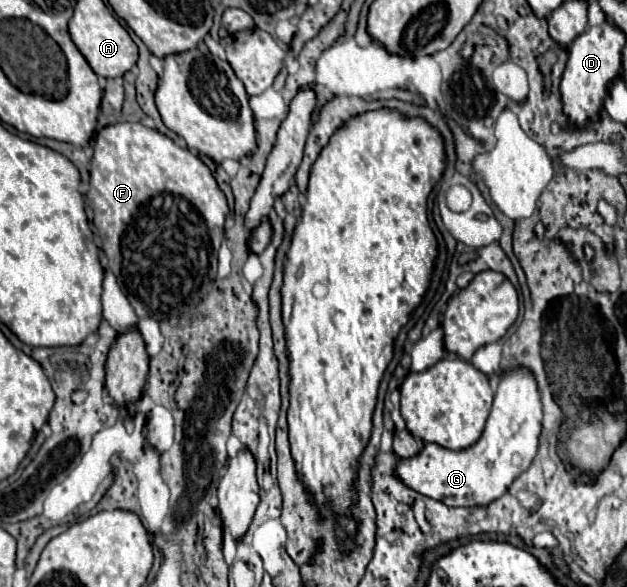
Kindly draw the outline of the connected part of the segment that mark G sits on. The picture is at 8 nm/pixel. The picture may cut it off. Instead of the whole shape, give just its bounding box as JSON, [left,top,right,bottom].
[393,365,543,507]

